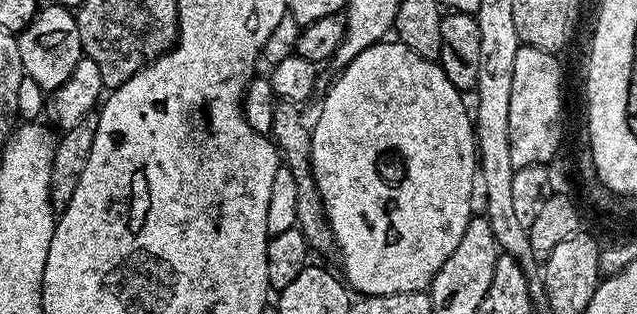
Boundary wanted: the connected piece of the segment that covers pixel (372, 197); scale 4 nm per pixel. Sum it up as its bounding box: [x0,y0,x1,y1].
[308,37,478,295]

